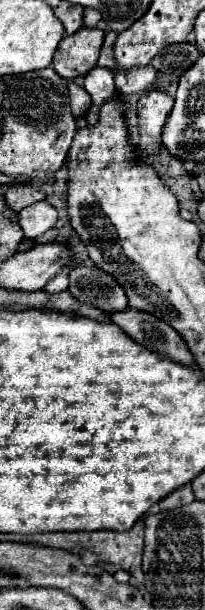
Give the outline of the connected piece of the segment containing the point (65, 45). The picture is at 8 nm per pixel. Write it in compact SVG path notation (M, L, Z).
M82 26L80 32L66 36L54 54L54 70L66 80L86 76L98 62L104 36L104 30L86 26Z

